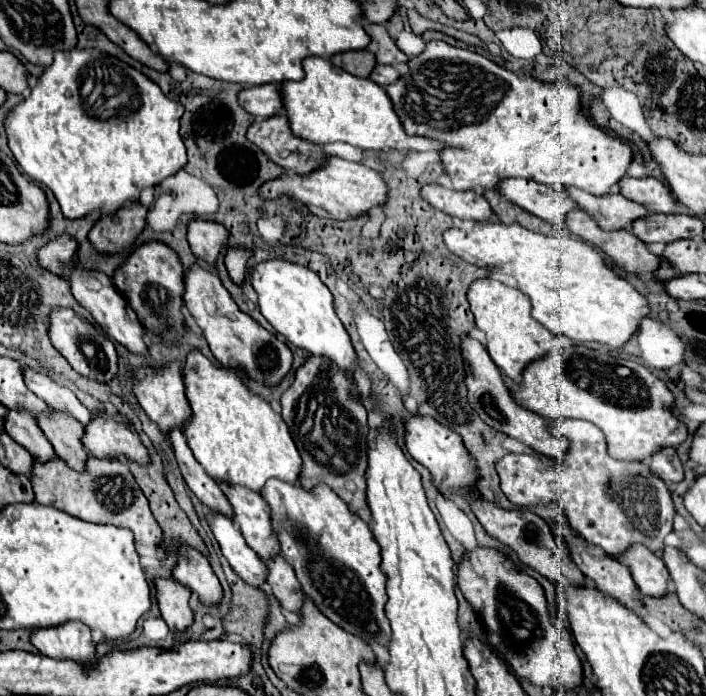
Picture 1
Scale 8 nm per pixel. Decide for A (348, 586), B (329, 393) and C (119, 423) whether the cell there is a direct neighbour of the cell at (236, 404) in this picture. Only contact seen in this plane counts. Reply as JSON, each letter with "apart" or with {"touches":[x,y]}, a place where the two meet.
{"A":{"touches":[281,481]},"B":{"touches":[295,445]},"C":"apart"}

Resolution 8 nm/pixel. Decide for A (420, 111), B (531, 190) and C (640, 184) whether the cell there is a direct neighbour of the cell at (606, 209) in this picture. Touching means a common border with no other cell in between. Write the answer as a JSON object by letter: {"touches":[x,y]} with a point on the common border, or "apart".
{"A":{"touches":[588,191]},"B":{"touches":[570,197]},"C":{"touches":[632,201]}}

